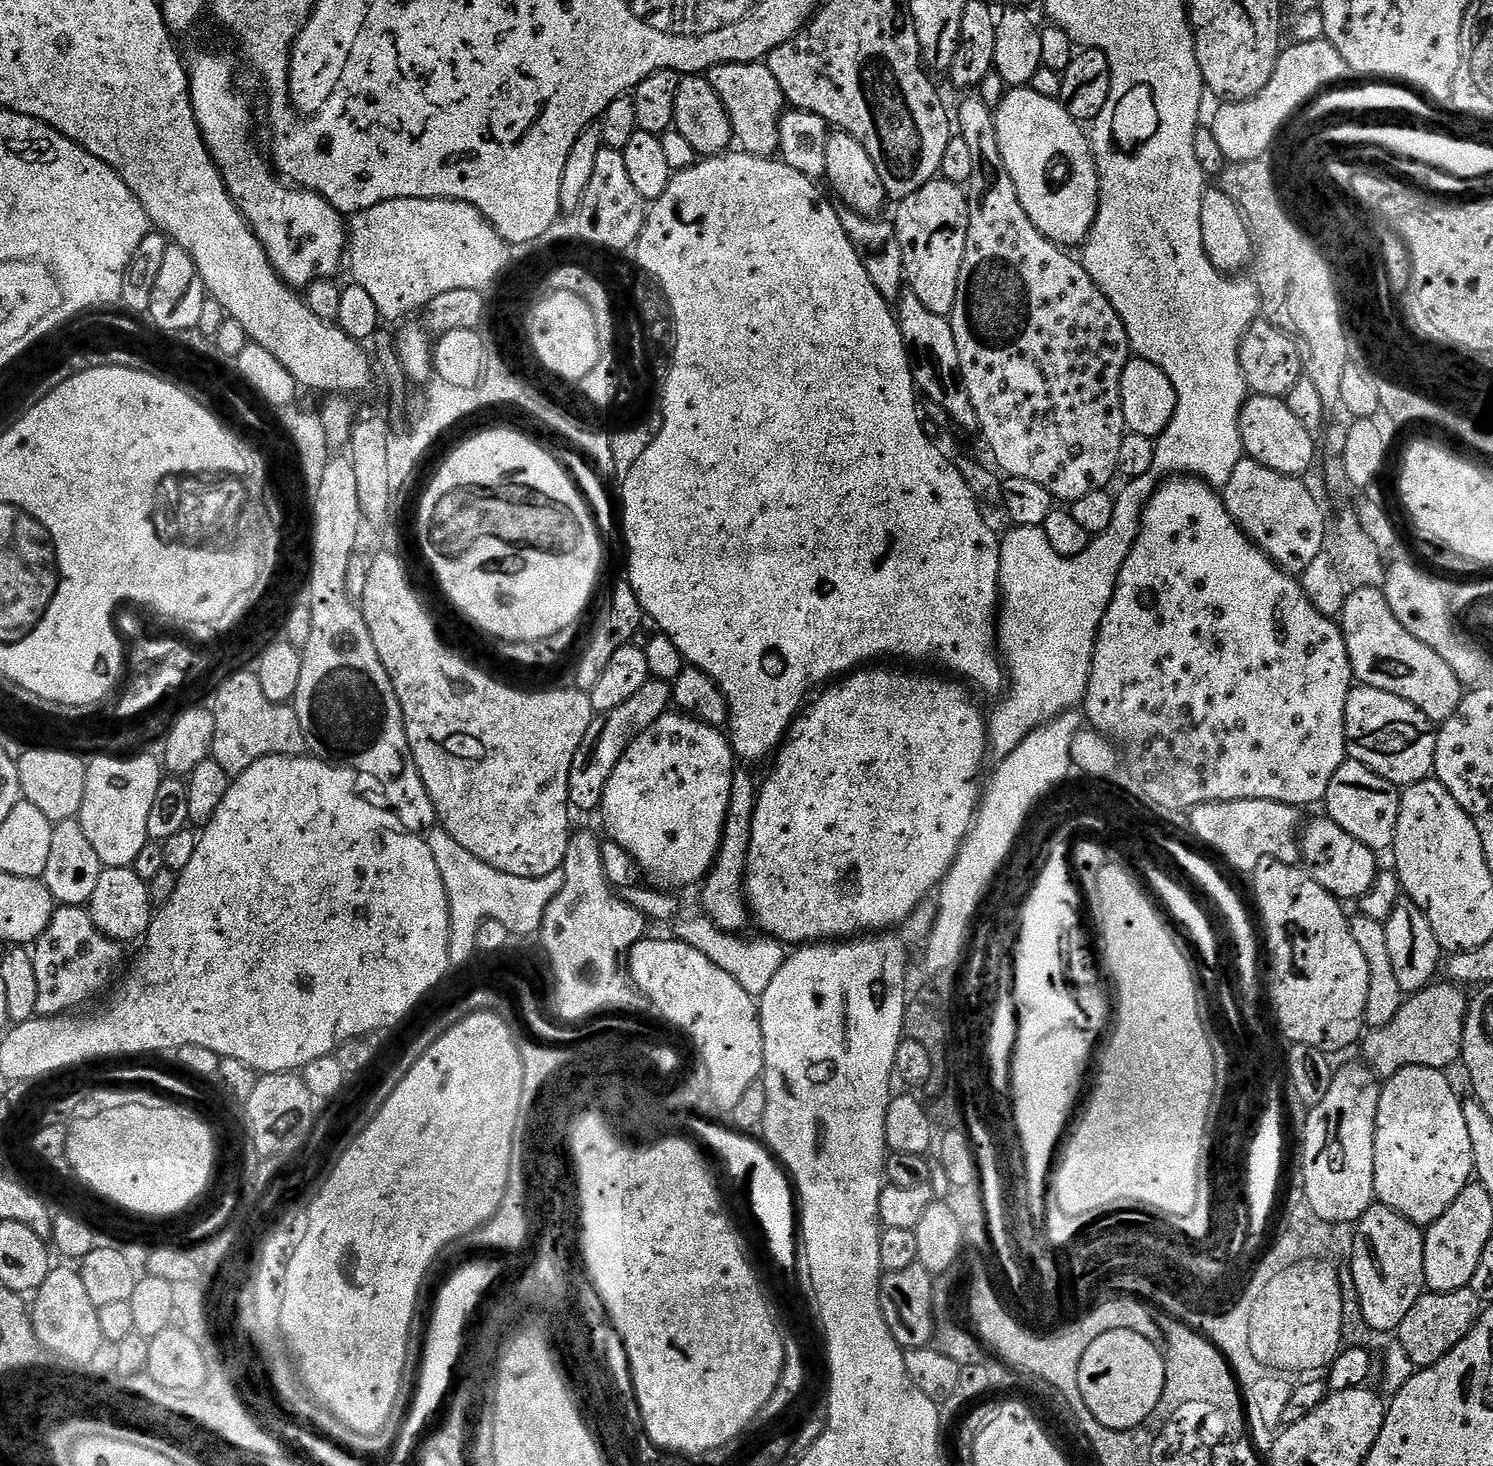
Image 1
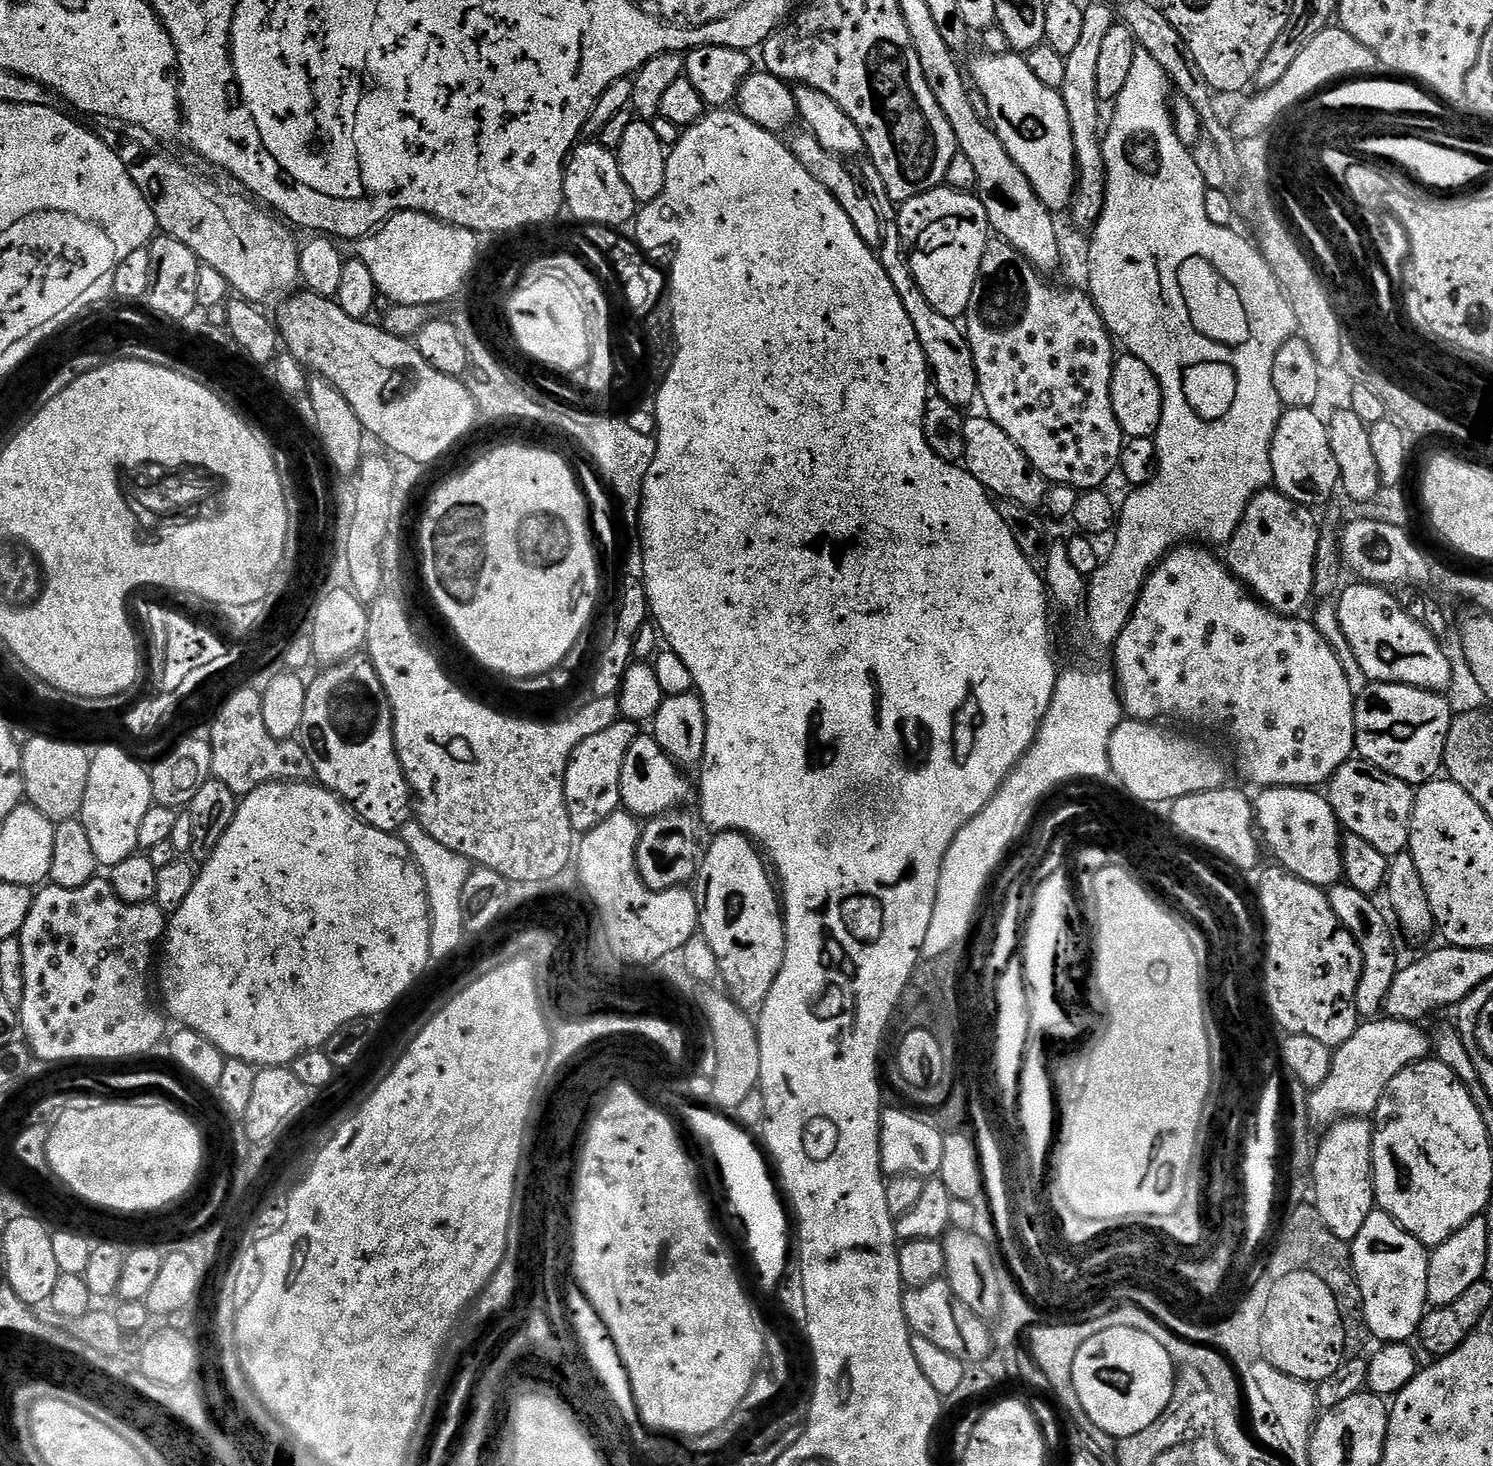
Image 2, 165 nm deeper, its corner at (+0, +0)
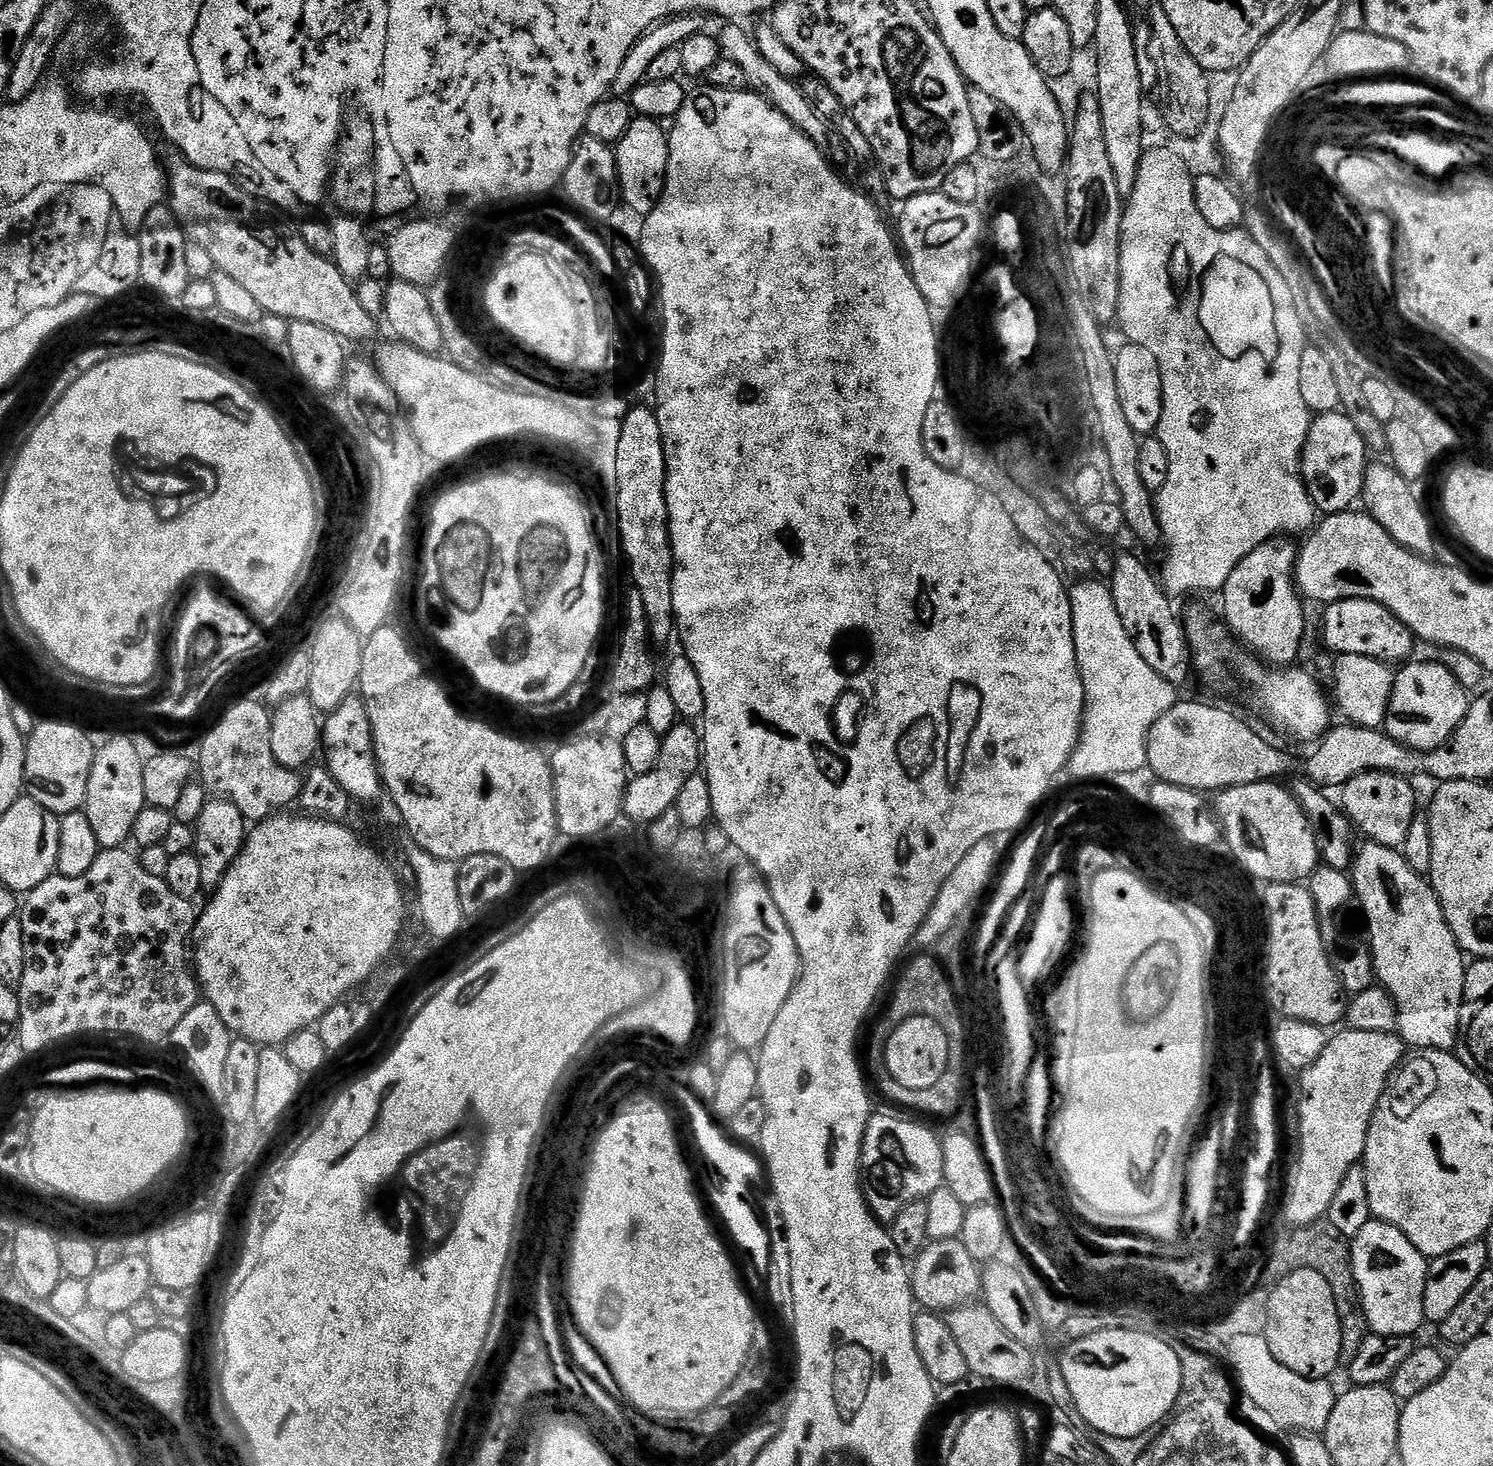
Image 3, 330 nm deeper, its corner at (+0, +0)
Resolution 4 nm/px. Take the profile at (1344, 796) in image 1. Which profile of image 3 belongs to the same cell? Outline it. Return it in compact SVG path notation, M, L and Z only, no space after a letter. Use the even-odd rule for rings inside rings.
M1364 772L1349 781L1339 793L1338 800L1344 815L1352 822L1353 829L1364 835L1365 841L1387 848L1403 849L1406 834L1410 834L1410 822L1418 814L1416 792L1402 776L1388 772Z

